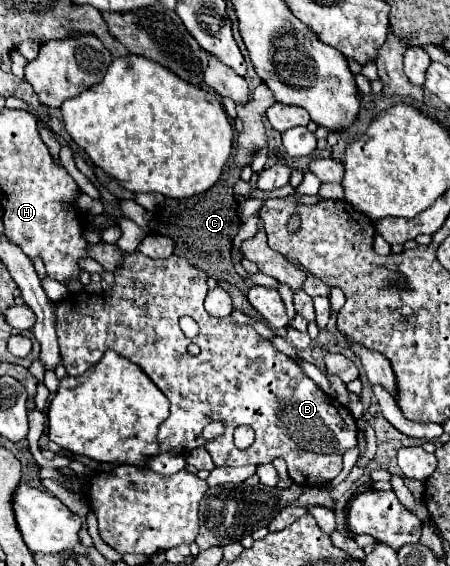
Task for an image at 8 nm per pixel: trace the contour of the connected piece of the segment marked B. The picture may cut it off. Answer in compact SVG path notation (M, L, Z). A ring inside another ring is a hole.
M140 251L128 253L124 265L114 273L114 285L110 291L88 295L88 293L70 293L60 303L56 303L56 329L60 353L66 365L68 375L82 375L90 365L100 361L106 349L114 349L132 363L140 365L144 373L154 381L154 385L170 401L170 417L158 427L158 445L162 451L186 455L194 447L206 445L206 451L212 455L214 465L262 465L272 463L276 457L282 457L288 465L288 475L294 483L302 487L320 487L336 479L342 471L342 455L356 447L358 427L350 411L338 403L338 399L326 395L312 379L308 379L300 367L284 353L276 351L266 339L262 339L252 327L236 325L230 317L214 317L204 309L206 273L192 267L182 257L170 255L166 259L148 259ZM182 315L190 315L194 321L202 321L200 333L194 339L188 339L178 321ZM196 343L202 351L200 355L188 355L186 347ZM212 423L226 423L224 435L204 443L202 429ZM238 425L250 425L256 431L254 443L240 451L234 445L232 433Z

